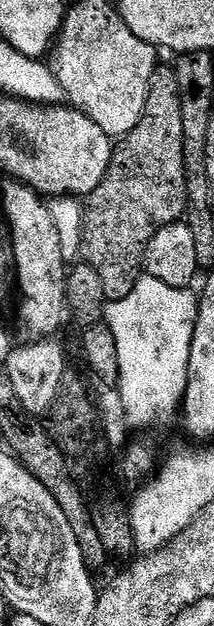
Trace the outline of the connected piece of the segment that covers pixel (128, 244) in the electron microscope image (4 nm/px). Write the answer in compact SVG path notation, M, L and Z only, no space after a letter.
M159 67L151 75L151 87L147 95L147 107L143 111L143 119L139 119L139 123L125 138L116 142L113 158L107 167L107 175L103 175L103 183L99 183L99 187L95 187L95 191L91 191L89 196L84 198L83 201L81 211L81 252L83 254L83 261L84 264L92 267L99 275L99 279L103 283L106 302L118 301L127 295L131 295L134 285L137 284L138 276L142 272L145 249L151 243L151 239L163 227L180 222L186 216L186 213L187 187L185 186L185 160L183 159L183 107L179 107L179 83L175 79L172 68L167 67L165 69L165 67Z

